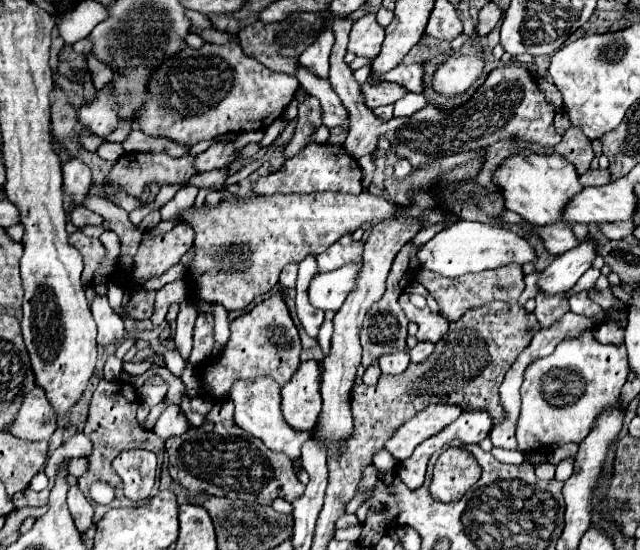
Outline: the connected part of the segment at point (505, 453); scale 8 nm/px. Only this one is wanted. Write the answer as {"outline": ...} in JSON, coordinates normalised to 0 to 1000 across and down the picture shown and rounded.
{"outline":[[[770,815],[770,818],[767,818],[767,825],[770,825],[780,840],[786,840],[786,844],[805,844],[805,847],[817,844],[817,825],[814,825],[814,822],[808,822],[808,818]]]}

